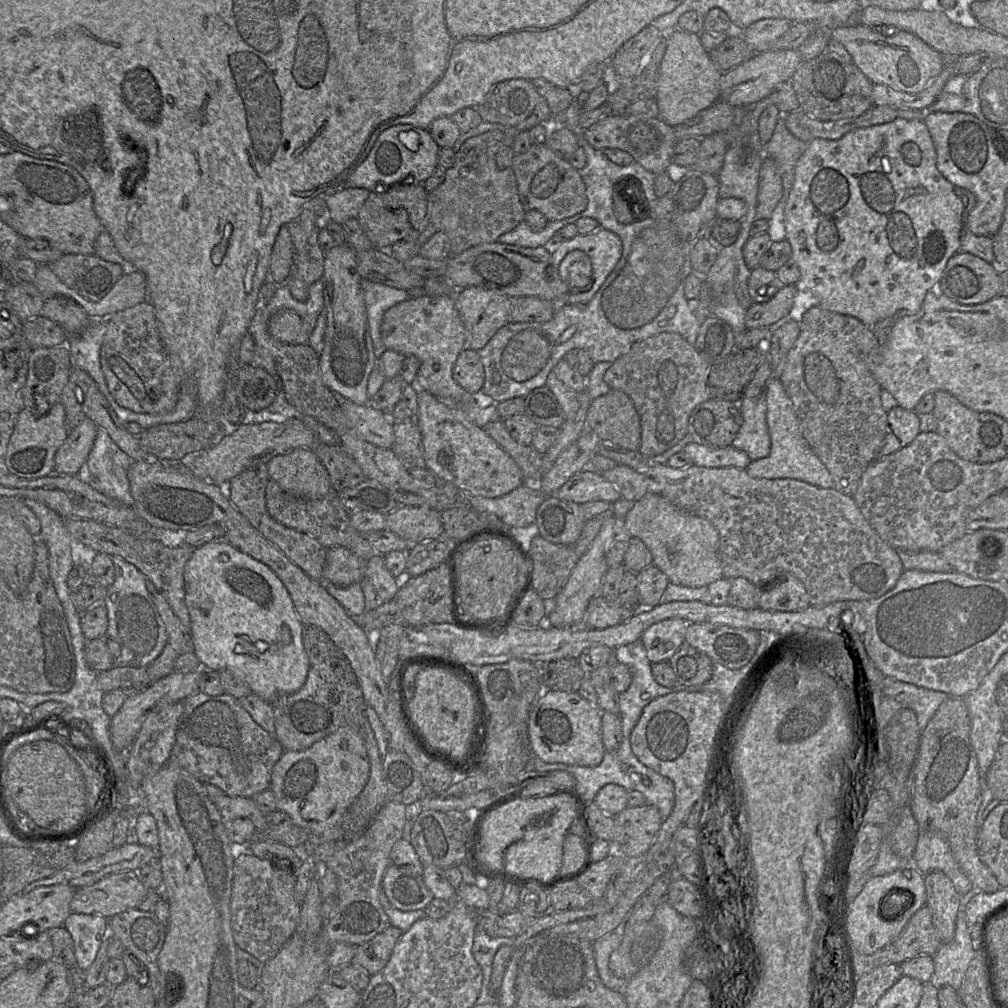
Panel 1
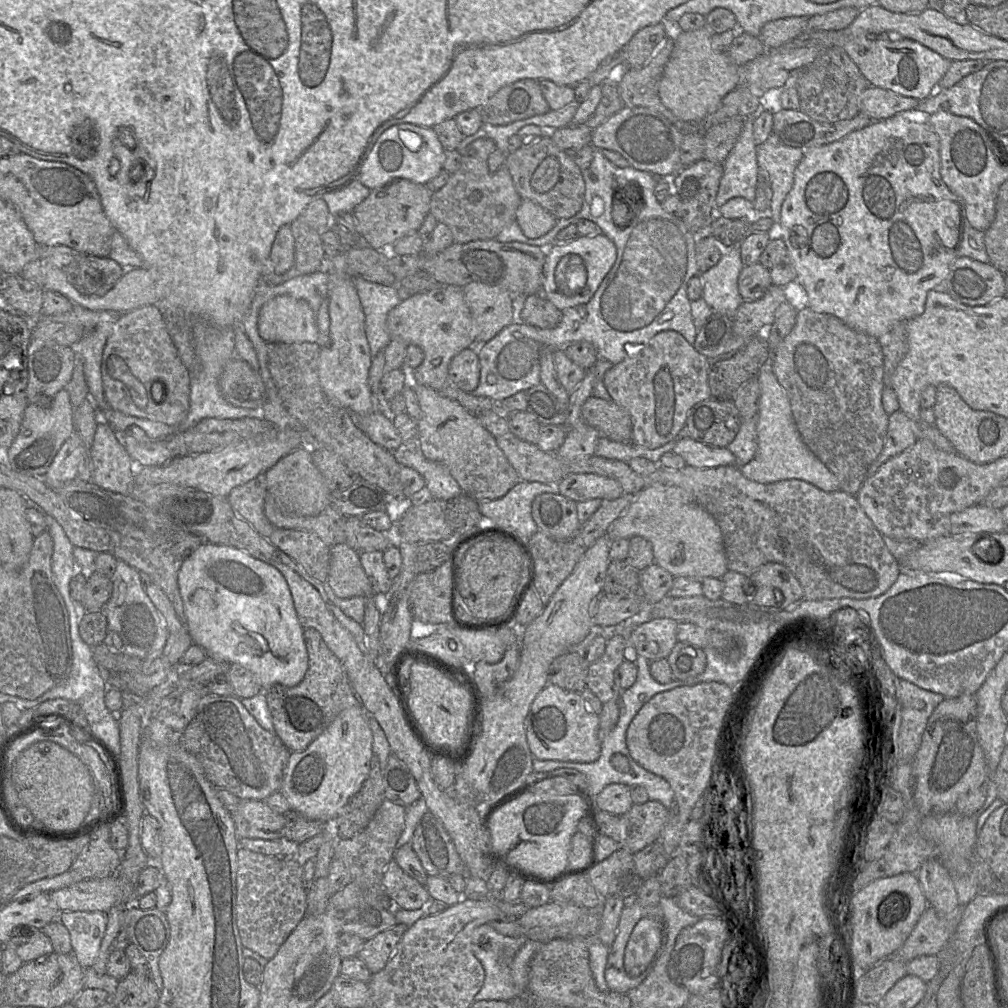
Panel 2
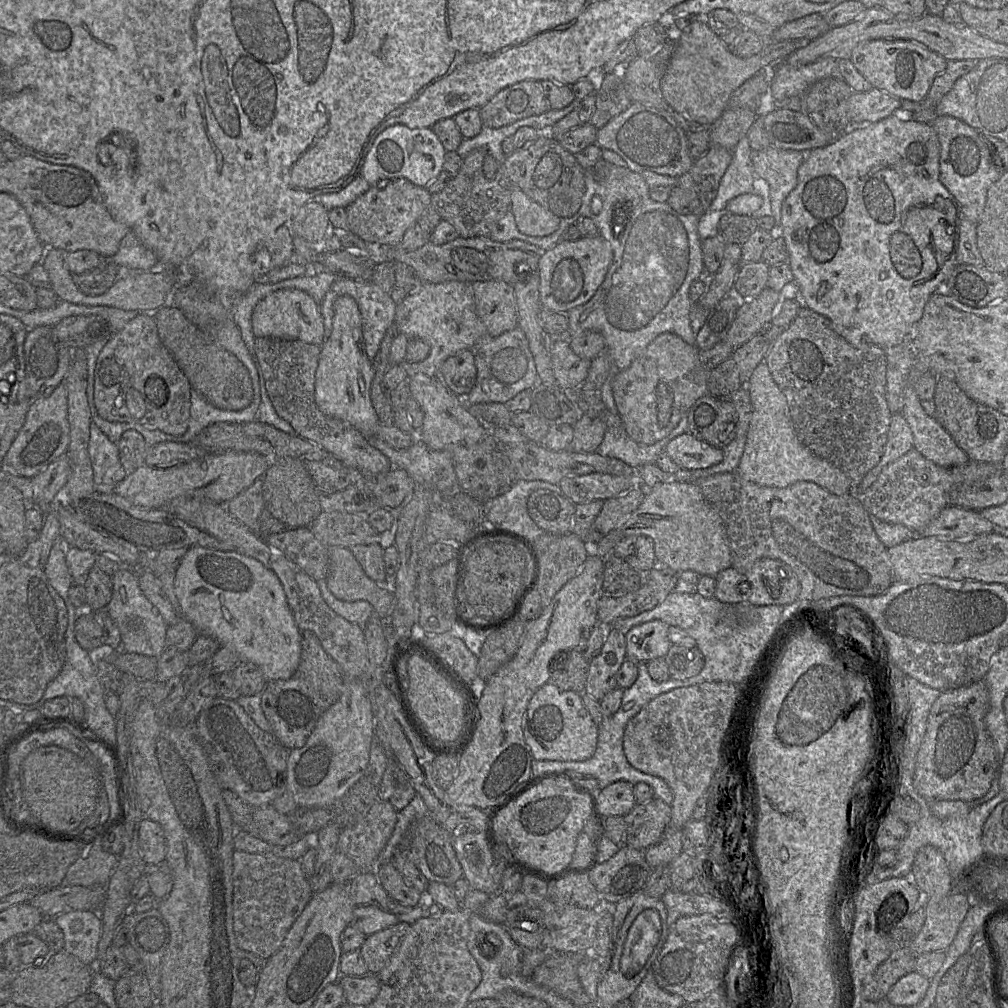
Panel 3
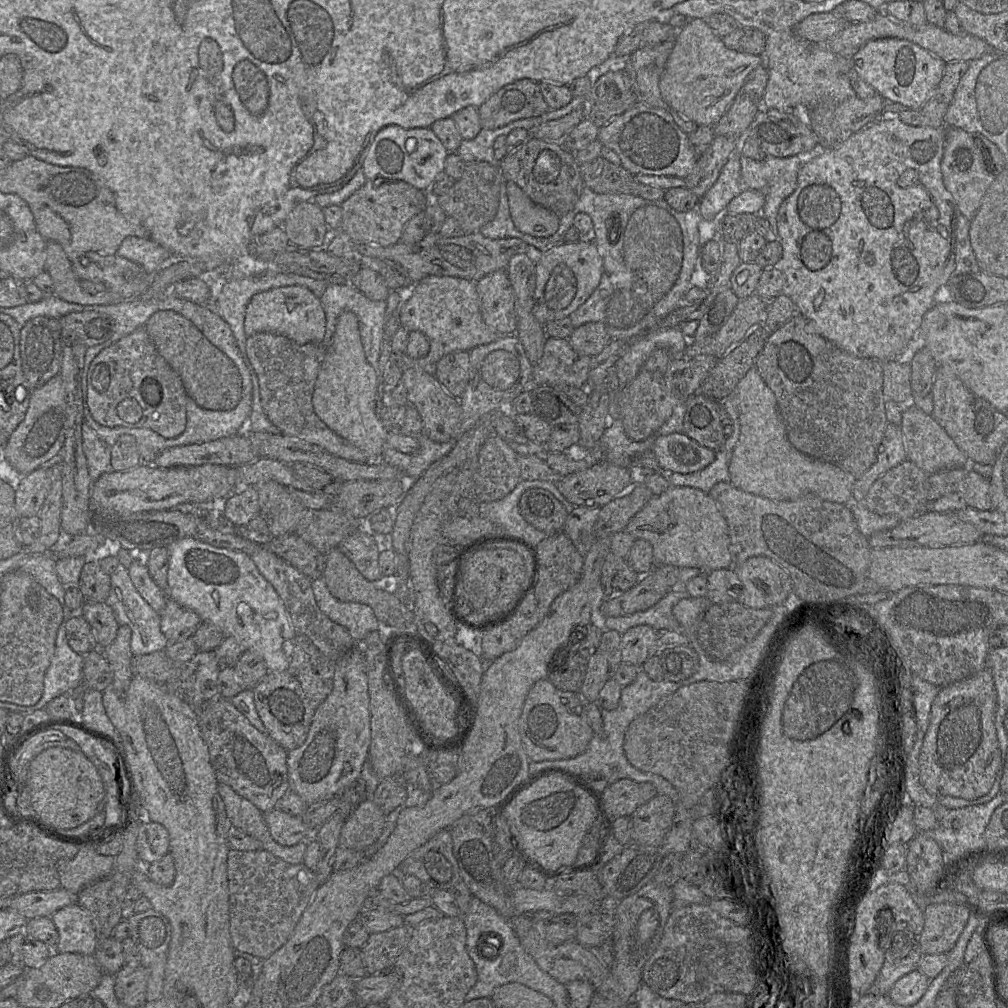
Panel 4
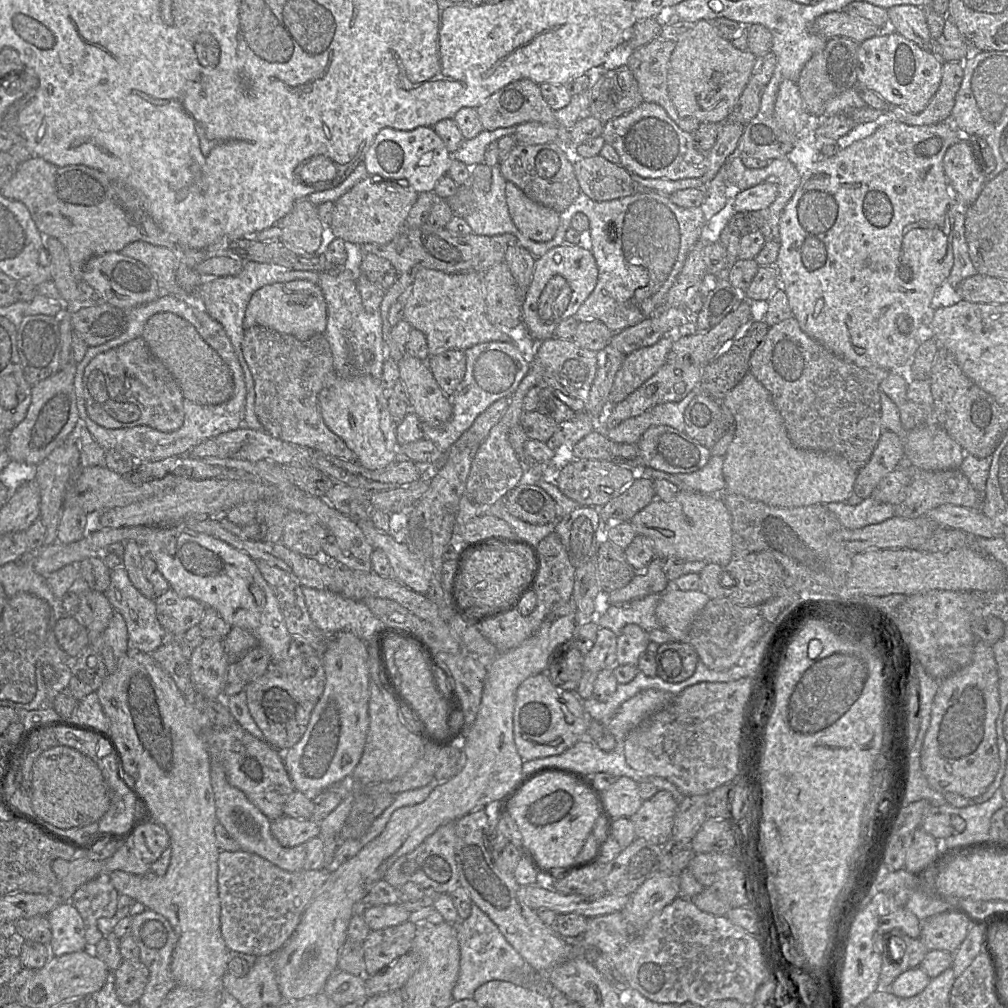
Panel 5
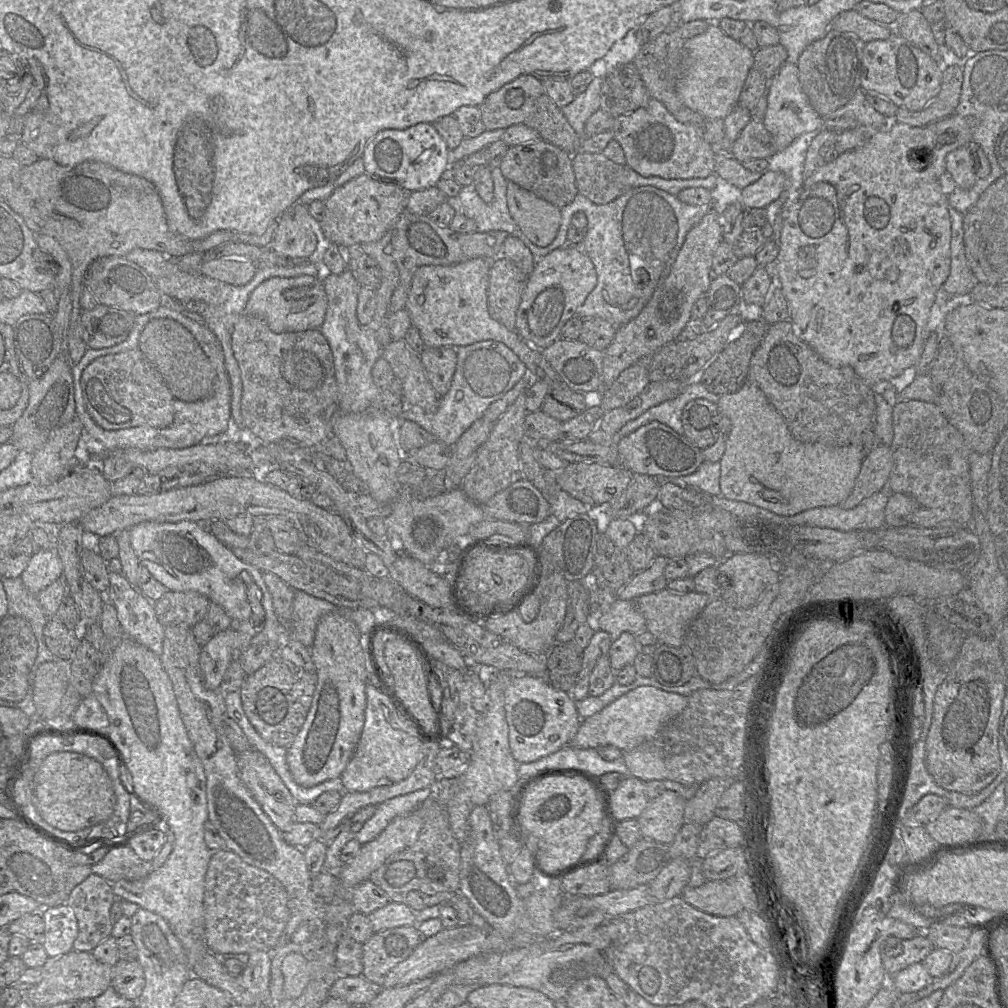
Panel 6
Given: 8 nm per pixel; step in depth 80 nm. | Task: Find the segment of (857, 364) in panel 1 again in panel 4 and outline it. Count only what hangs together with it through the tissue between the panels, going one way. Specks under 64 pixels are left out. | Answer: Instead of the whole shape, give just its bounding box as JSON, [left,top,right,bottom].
[754,313,888,479]

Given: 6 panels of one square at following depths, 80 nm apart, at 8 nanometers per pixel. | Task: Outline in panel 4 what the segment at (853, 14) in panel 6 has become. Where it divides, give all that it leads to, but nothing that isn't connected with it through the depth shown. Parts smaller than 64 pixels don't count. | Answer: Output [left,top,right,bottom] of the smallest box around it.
[794,12,857,43]

